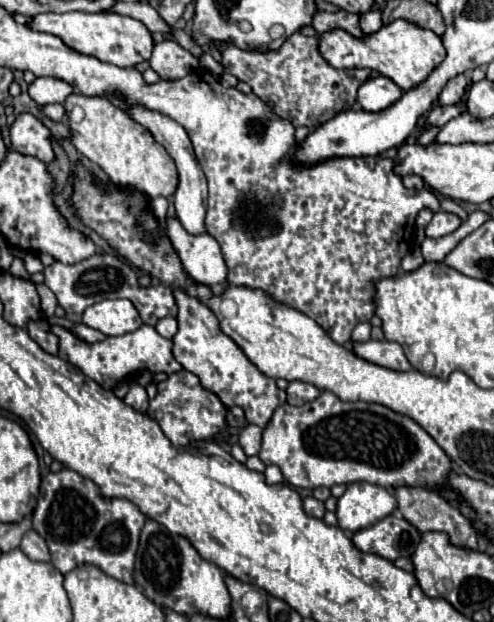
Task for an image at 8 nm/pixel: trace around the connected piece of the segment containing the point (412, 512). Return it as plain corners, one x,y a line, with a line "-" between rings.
398,486
398,488
392,488
390,492
394,494
402,516
410,520
410,524
414,524
420,532
446,532
452,544
462,548
476,548
478,534
474,532
474,528
470,528
470,520
466,520
454,504
442,500
442,496
438,496
436,492
422,486

